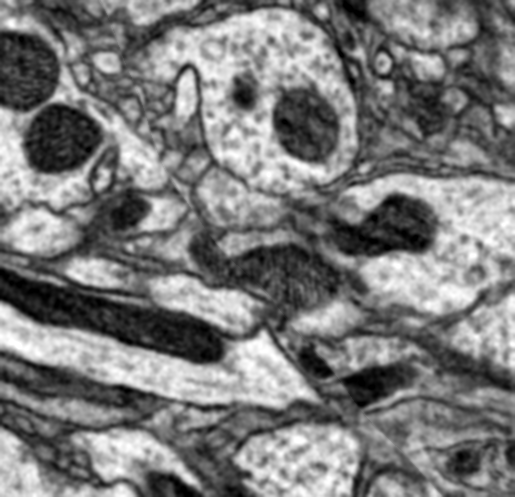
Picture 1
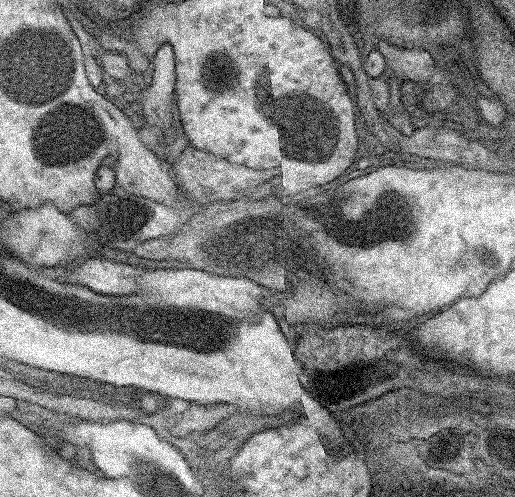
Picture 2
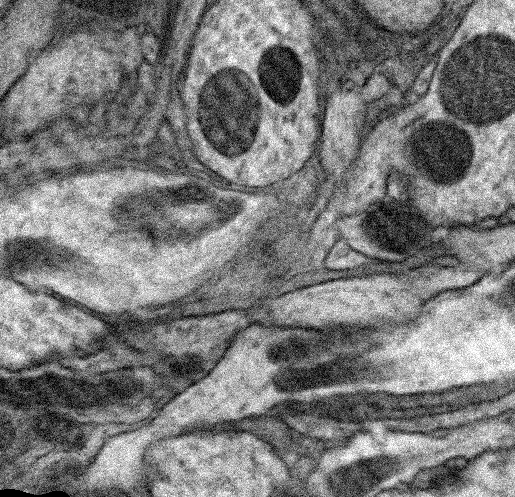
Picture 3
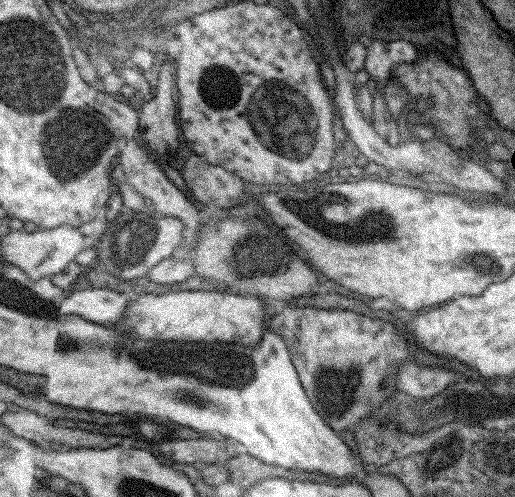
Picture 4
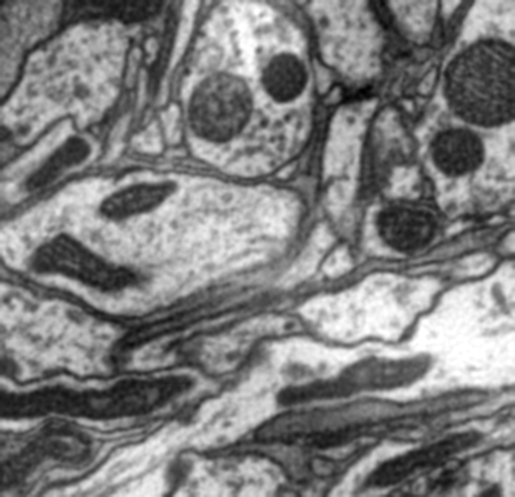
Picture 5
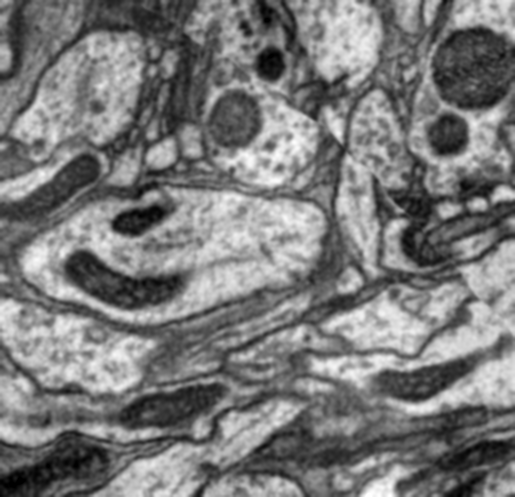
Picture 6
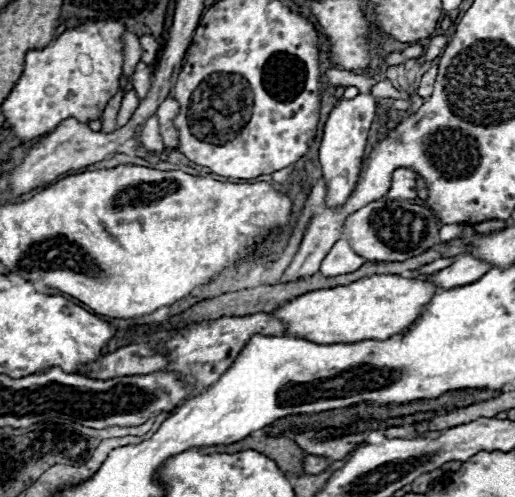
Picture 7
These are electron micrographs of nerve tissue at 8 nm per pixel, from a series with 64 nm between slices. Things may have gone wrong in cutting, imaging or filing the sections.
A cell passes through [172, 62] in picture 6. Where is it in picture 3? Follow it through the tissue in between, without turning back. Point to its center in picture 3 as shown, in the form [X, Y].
[153, 49]

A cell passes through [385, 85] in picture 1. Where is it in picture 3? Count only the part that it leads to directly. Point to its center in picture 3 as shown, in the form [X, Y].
[140, 101]

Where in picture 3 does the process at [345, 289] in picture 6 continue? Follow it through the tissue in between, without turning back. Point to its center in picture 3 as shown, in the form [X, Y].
[341, 258]

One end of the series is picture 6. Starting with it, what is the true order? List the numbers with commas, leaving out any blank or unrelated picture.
6, 5, 7, 3, 4, 2, 1

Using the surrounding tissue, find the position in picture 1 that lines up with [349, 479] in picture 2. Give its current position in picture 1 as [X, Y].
[336, 452]

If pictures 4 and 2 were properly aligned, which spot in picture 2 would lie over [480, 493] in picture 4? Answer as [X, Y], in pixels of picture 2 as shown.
[483, 485]

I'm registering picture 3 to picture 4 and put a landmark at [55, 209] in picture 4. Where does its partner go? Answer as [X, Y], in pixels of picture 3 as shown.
[464, 208]

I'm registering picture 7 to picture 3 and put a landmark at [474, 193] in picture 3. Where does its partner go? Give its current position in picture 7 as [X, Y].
[484, 195]

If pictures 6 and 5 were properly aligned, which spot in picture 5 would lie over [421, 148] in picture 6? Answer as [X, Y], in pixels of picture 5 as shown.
[435, 162]

